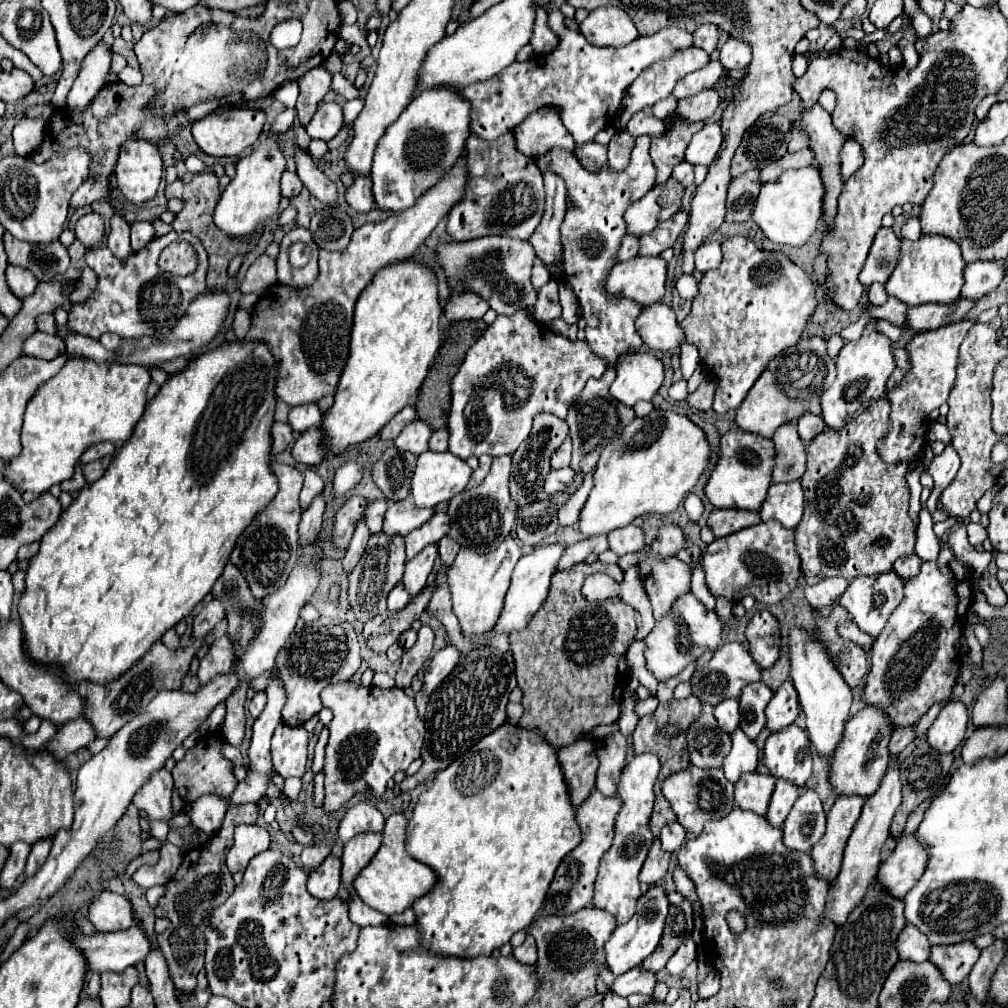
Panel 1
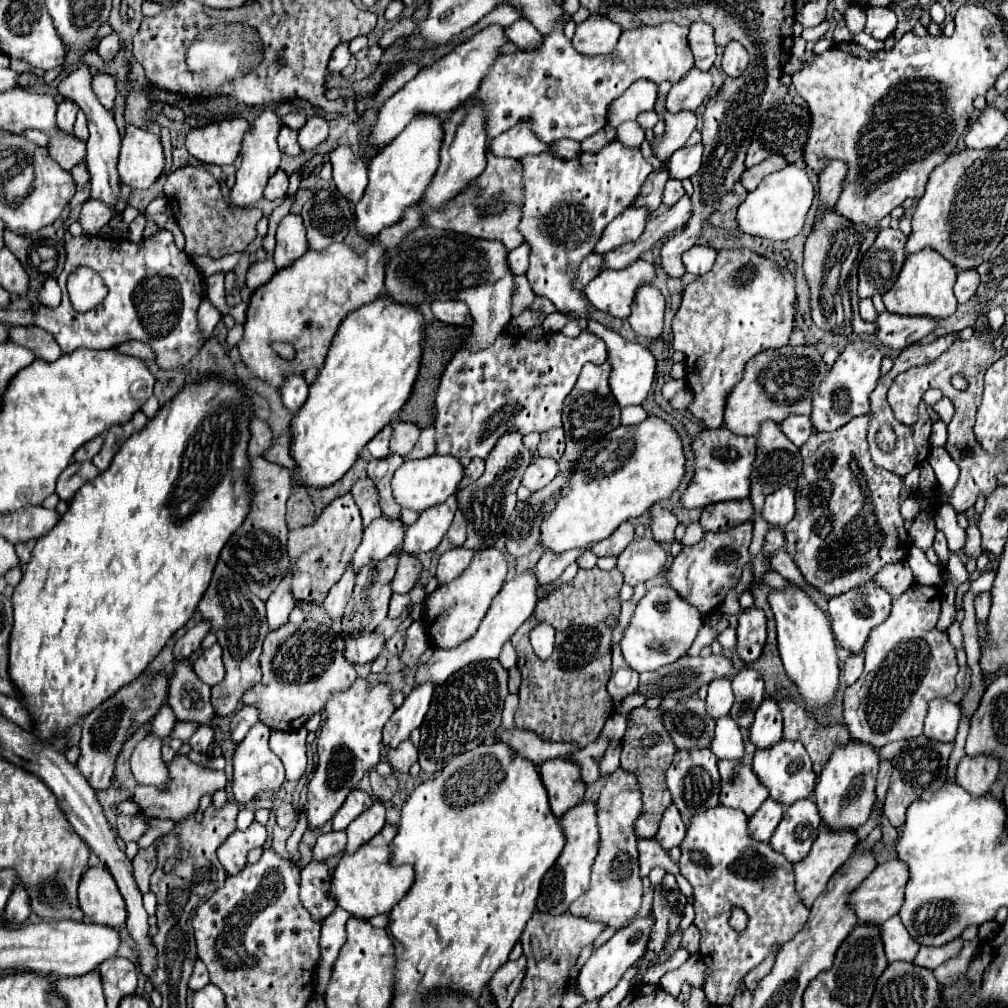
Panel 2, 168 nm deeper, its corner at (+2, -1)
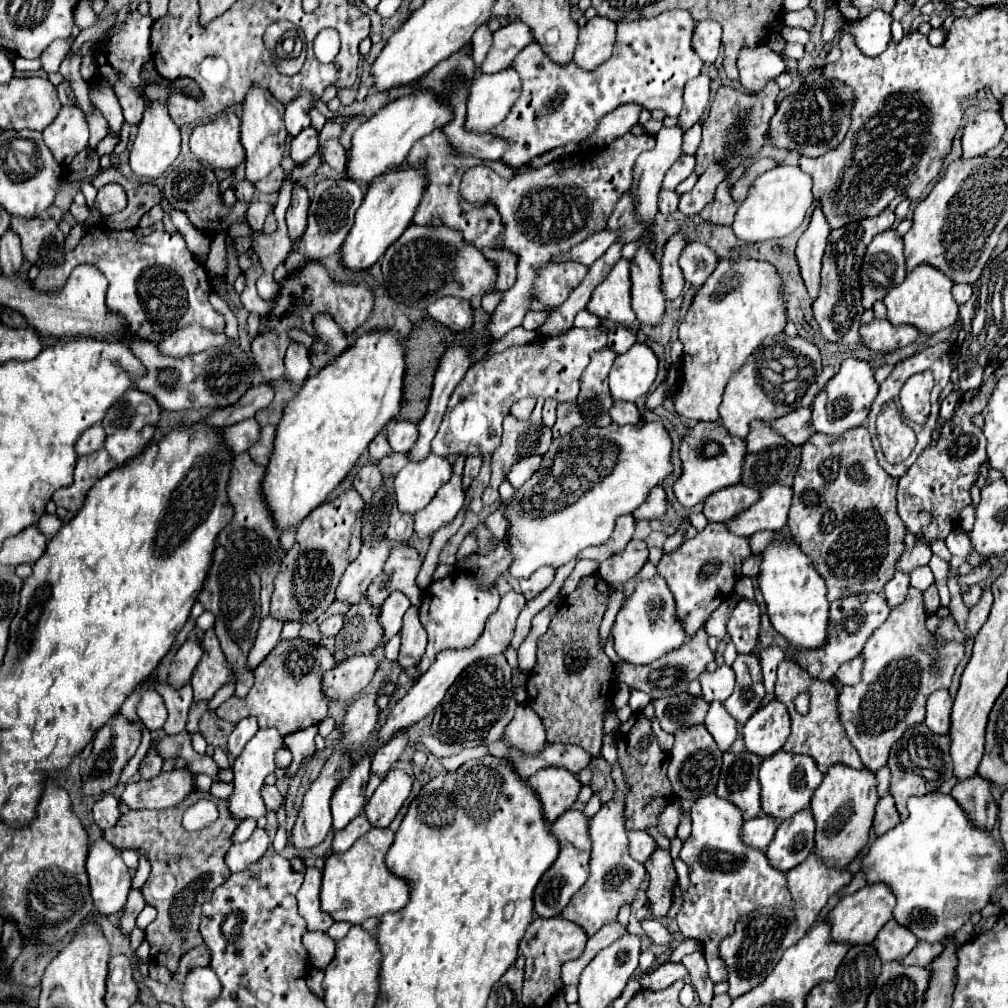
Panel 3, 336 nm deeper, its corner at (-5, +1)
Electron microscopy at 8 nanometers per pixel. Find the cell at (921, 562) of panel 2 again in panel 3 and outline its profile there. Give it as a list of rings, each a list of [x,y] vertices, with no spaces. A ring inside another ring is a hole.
[[[923,565],[923,567],[917,567],[917,569],[911,571],[911,587],[915,587],[915,589],[925,591],[933,581],[935,579],[933,579],[933,573],[931,573],[929,565]]]

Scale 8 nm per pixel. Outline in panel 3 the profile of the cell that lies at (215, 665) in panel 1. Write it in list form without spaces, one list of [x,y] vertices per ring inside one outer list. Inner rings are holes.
[[[213,629],[205,633],[201,645],[205,653],[191,679],[195,701],[211,699],[221,689],[223,683],[229,683],[229,675],[231,675],[231,667],[221,651],[219,639],[215,637]]]

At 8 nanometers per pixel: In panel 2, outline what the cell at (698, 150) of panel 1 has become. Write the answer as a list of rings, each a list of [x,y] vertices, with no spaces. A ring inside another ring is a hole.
[[[702,143],[692,145],[692,147],[682,147],[680,151],[676,151],[676,155],[672,155],[670,163],[668,163],[668,173],[670,179],[688,179],[692,177],[702,165]]]

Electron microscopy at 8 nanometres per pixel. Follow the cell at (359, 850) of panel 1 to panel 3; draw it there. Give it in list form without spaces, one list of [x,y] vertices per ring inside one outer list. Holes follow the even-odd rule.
[[[399,769],[389,771],[365,805],[365,817],[373,827],[389,827],[411,793],[411,777]]]

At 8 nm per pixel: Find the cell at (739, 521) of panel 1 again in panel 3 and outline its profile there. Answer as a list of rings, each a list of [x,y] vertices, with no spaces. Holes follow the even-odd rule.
[[[739,483],[739,485],[721,489],[715,495],[707,497],[703,515],[711,523],[727,523],[739,513],[743,513],[743,509],[749,509],[755,501],[759,501],[759,497],[761,495],[757,489],[751,489]]]

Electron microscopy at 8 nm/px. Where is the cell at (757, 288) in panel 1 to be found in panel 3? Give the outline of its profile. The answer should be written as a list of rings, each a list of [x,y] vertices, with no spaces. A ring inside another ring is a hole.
[[[721,259],[717,263],[717,269],[713,271],[713,275],[701,285],[701,289],[695,293],[693,301],[691,301],[691,307],[685,315],[685,319],[679,323],[679,341],[683,343],[683,365],[681,365],[681,387],[677,391],[677,397],[675,397],[675,411],[679,415],[683,415],[685,419],[693,419],[693,421],[719,421],[719,405],[721,405],[721,395],[723,395],[723,389],[731,377],[731,373],[735,373],[735,369],[741,369],[747,361],[747,357],[759,349],[759,345],[763,343],[765,337],[777,337],[785,331],[785,325],[787,325],[787,309],[785,309],[785,301],[783,301],[783,279],[779,279],[777,275],[777,269],[767,263],[767,261],[757,261],[757,259],[737,259],[737,261],[731,261],[731,259]]]

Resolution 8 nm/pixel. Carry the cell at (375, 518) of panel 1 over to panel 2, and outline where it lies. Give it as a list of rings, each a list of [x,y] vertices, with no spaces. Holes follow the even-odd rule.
[[[364,477],[364,479],[358,479],[354,485],[352,485],[352,497],[356,501],[356,505],[360,507],[362,511],[362,519],[364,519],[364,527],[370,525],[374,519],[378,519],[382,515],[380,511],[380,505],[378,505],[378,495],[376,495],[376,487],[372,483],[372,479]]]

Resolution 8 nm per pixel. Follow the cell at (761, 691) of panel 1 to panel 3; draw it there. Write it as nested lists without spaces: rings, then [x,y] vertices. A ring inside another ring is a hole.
[[[737,655],[733,671],[737,675],[737,685],[733,695],[723,705],[737,719],[737,723],[743,725],[761,707],[765,685],[761,665],[755,655]]]

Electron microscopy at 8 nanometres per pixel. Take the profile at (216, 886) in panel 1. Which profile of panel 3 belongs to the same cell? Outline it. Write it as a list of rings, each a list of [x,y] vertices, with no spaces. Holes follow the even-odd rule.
[[[193,791],[187,795],[183,803],[163,811],[129,811],[121,815],[121,823],[117,827],[105,829],[103,837],[117,849],[135,847],[139,855],[147,853],[151,863],[151,873],[147,883],[141,887],[147,905],[153,905],[159,913],[157,919],[145,929],[147,939],[151,943],[151,961],[167,967],[171,975],[177,973],[181,957],[193,947],[203,945],[199,933],[201,907],[211,899],[211,893],[217,885],[225,883],[231,877],[229,867],[223,857],[227,849],[233,845],[233,833],[241,821],[235,821],[227,809],[227,799],[217,799],[211,793]],[[199,799],[209,799],[219,809],[219,819],[201,829],[201,831],[185,831],[181,825],[181,817],[187,807],[197,803]]]

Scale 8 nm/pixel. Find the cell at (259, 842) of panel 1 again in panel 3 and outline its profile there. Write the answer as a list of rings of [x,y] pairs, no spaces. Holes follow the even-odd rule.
[[[257,827],[247,841],[237,843],[237,845],[231,845],[231,849],[229,849],[227,855],[225,855],[227,867],[229,867],[233,873],[247,869],[249,865],[253,865],[257,859],[261,859],[261,857],[265,855],[269,843],[271,843],[271,839],[269,839],[267,831]]]

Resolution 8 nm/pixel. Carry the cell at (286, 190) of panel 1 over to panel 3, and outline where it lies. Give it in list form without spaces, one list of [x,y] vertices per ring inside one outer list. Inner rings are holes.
[[[277,167],[263,181],[259,181],[255,187],[259,193],[277,193],[281,189],[283,181],[285,181],[285,171],[283,171],[283,167]]]

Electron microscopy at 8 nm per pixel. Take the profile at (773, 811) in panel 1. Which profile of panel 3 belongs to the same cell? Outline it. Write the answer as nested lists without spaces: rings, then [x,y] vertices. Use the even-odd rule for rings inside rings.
[[[761,813],[759,817],[745,821],[745,825],[741,829],[743,841],[755,849],[765,851],[773,839],[777,827],[779,827],[779,823],[775,821],[775,817],[767,817],[767,813]]]

